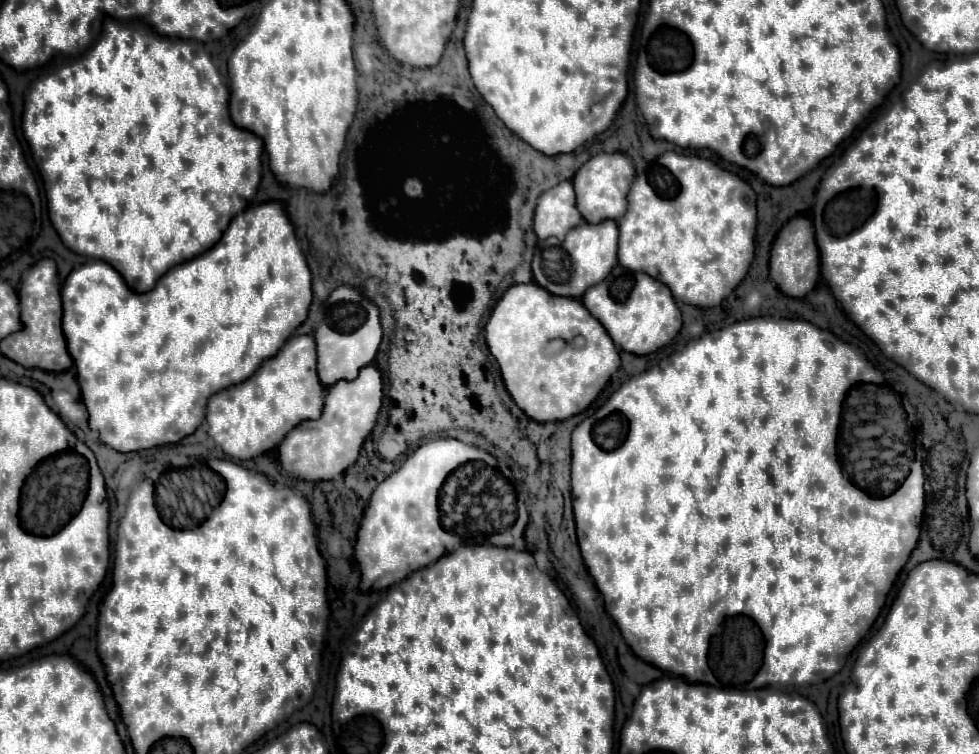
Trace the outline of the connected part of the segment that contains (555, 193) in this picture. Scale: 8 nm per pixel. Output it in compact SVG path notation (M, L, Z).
M561 181L539 197L533 223L539 239L547 239L551 235L561 239L561 235L581 223L583 219L575 205L575 191L571 181Z

